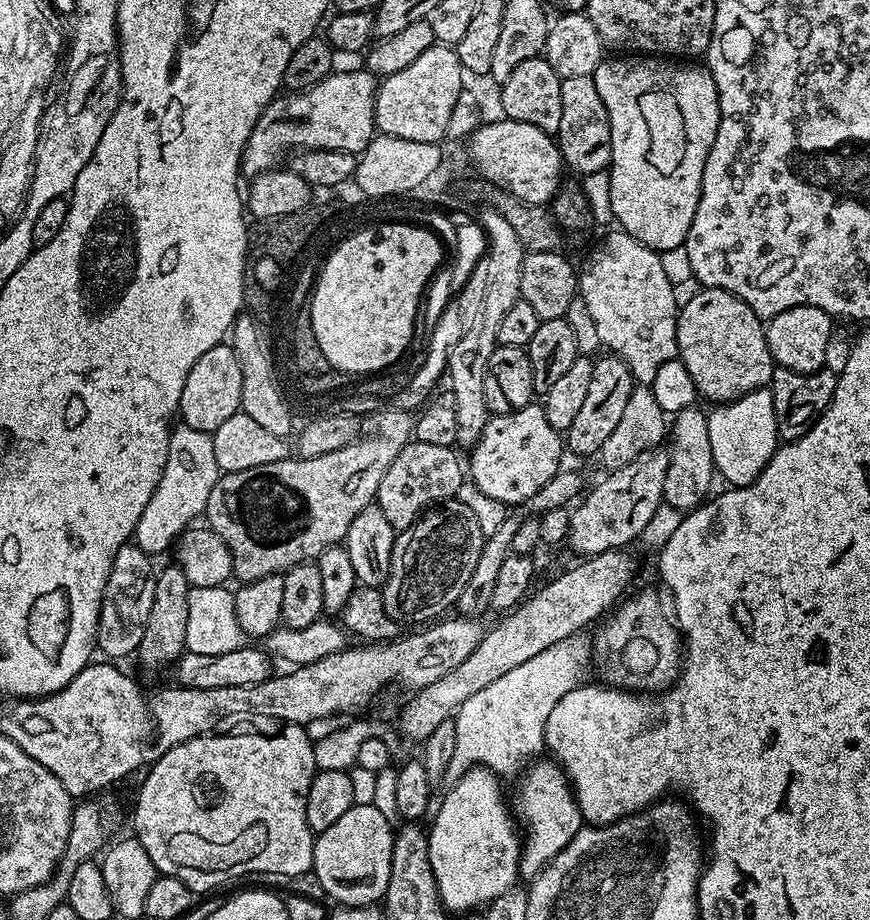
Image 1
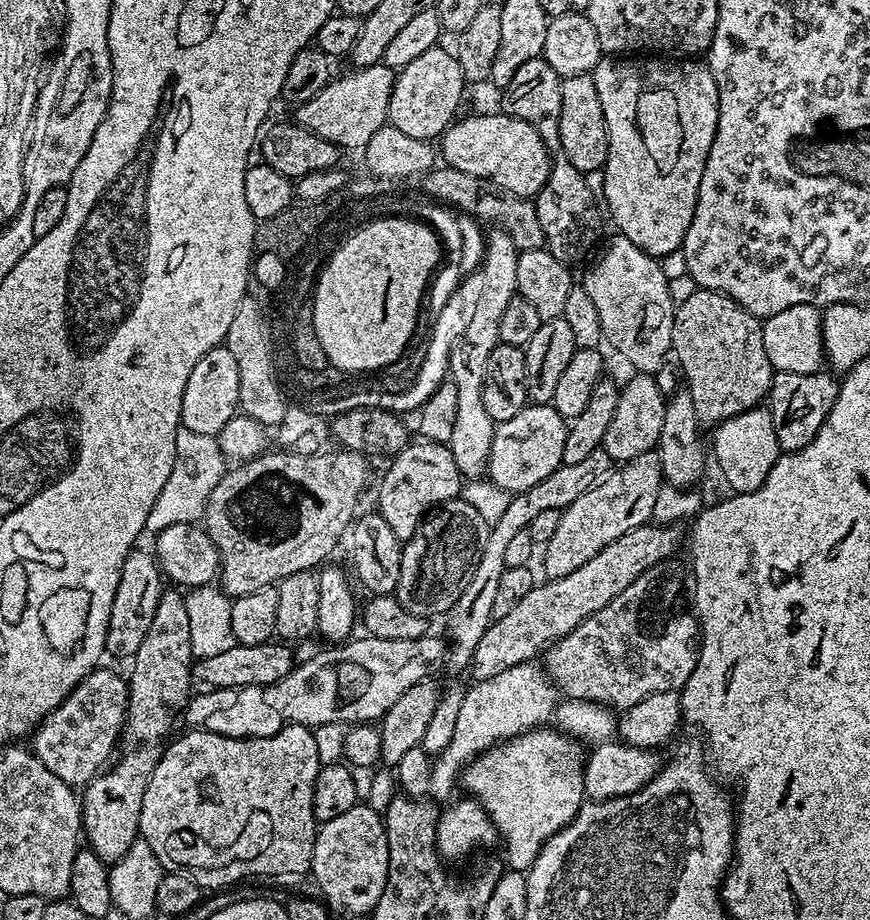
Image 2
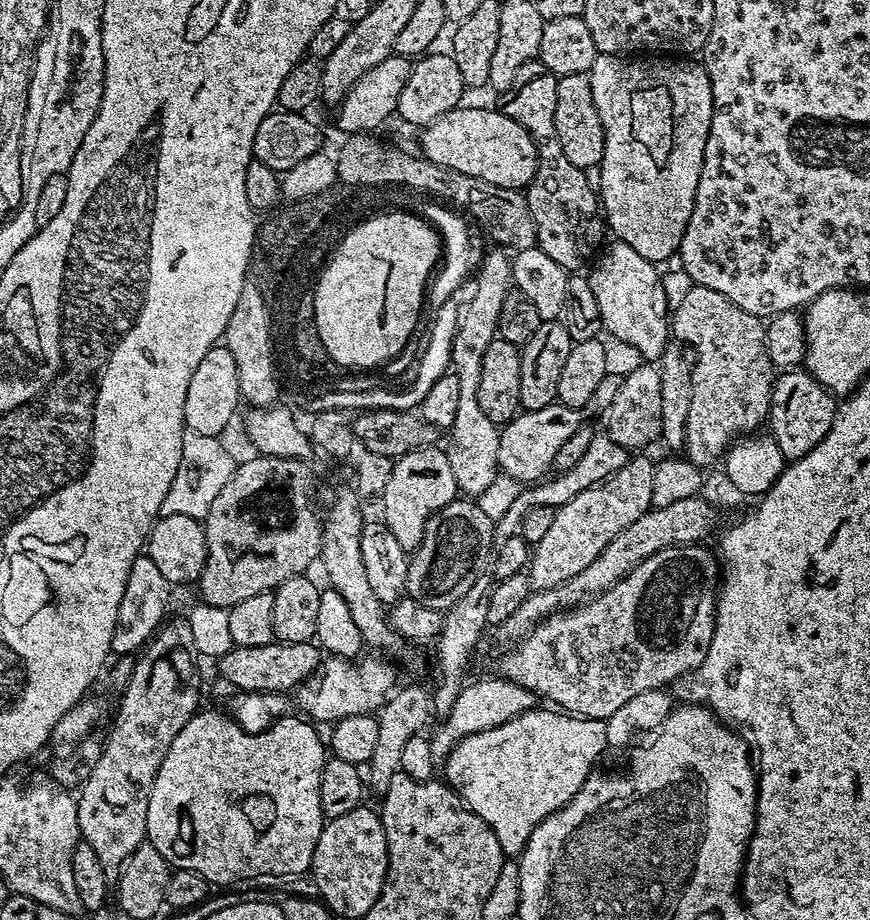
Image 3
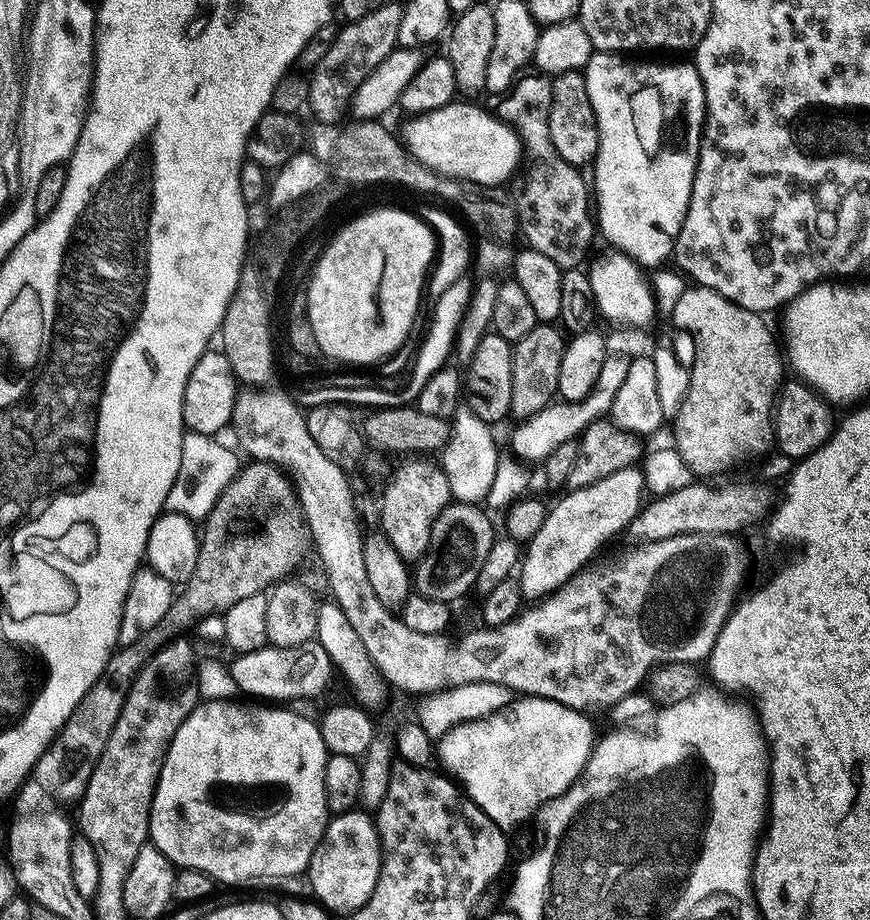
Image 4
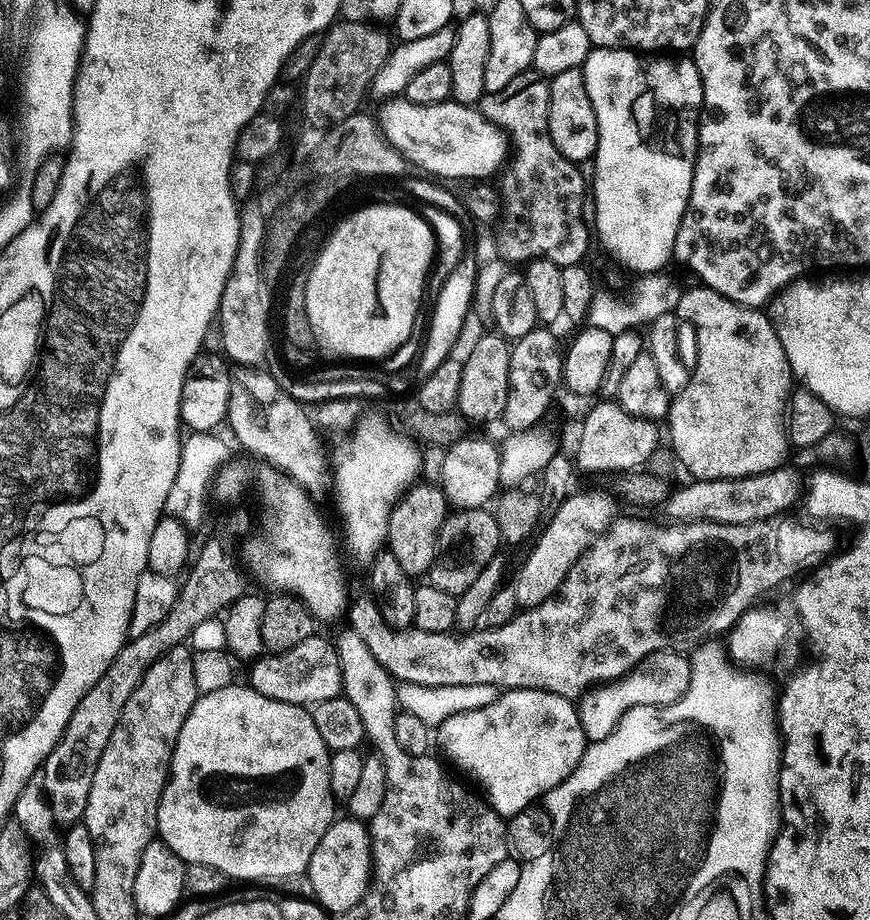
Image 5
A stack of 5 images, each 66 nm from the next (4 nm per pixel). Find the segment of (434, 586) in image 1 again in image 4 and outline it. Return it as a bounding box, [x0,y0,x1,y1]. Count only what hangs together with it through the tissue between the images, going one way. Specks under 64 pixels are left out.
[432,502,498,597]

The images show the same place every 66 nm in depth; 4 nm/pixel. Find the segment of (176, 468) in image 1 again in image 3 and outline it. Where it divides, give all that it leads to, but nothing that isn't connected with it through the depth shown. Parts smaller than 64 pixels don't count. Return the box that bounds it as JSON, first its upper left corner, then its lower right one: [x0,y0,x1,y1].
[160,431,237,521]

